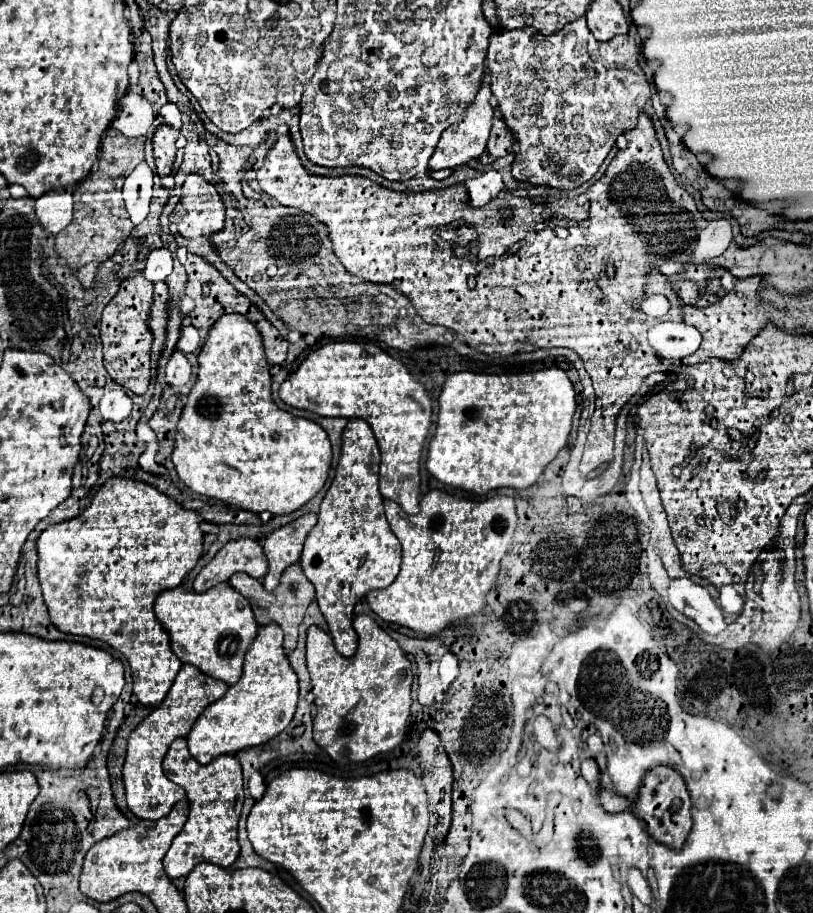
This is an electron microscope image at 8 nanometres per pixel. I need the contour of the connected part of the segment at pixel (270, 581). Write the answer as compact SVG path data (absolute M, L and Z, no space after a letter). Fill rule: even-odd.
M306 513L306 515L298 517L296 521L272 531L264 539L264 553L266 553L268 565L270 565L268 575L264 579L266 591L274 591L276 585L280 583L284 569L298 563L298 559L302 555L304 539L312 531L316 521L318 521L316 513Z

